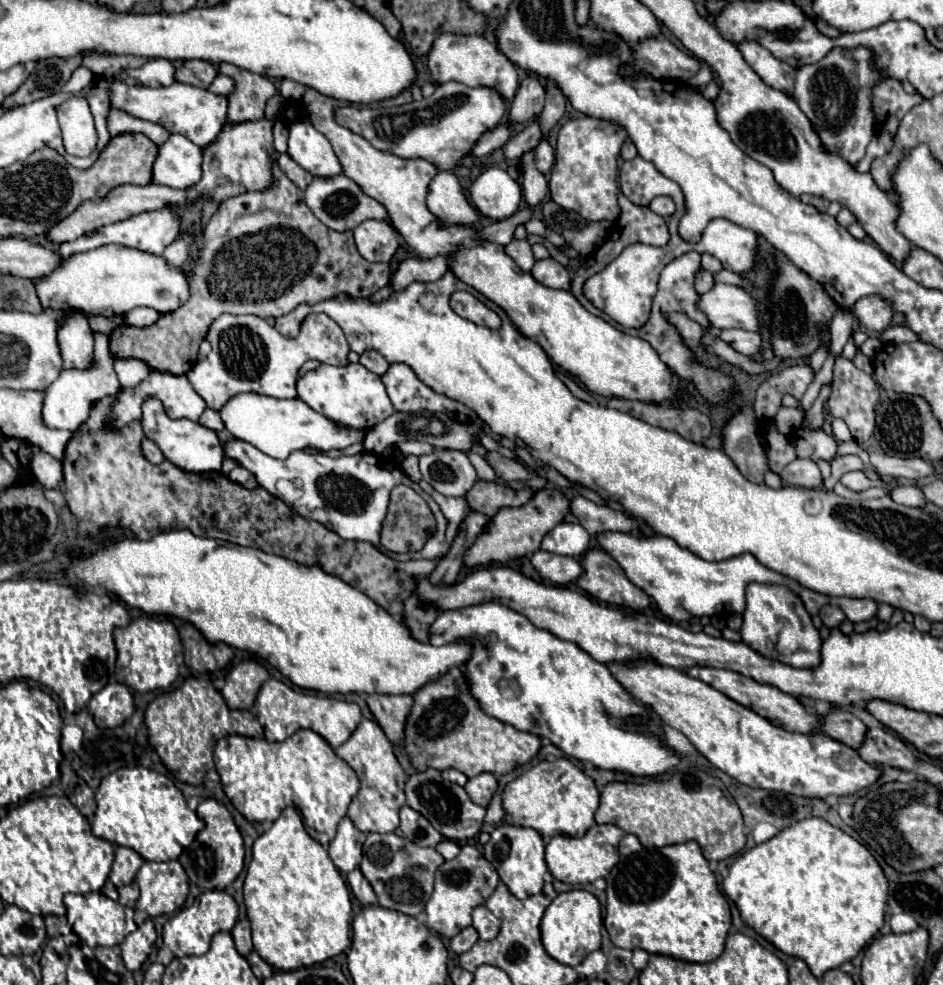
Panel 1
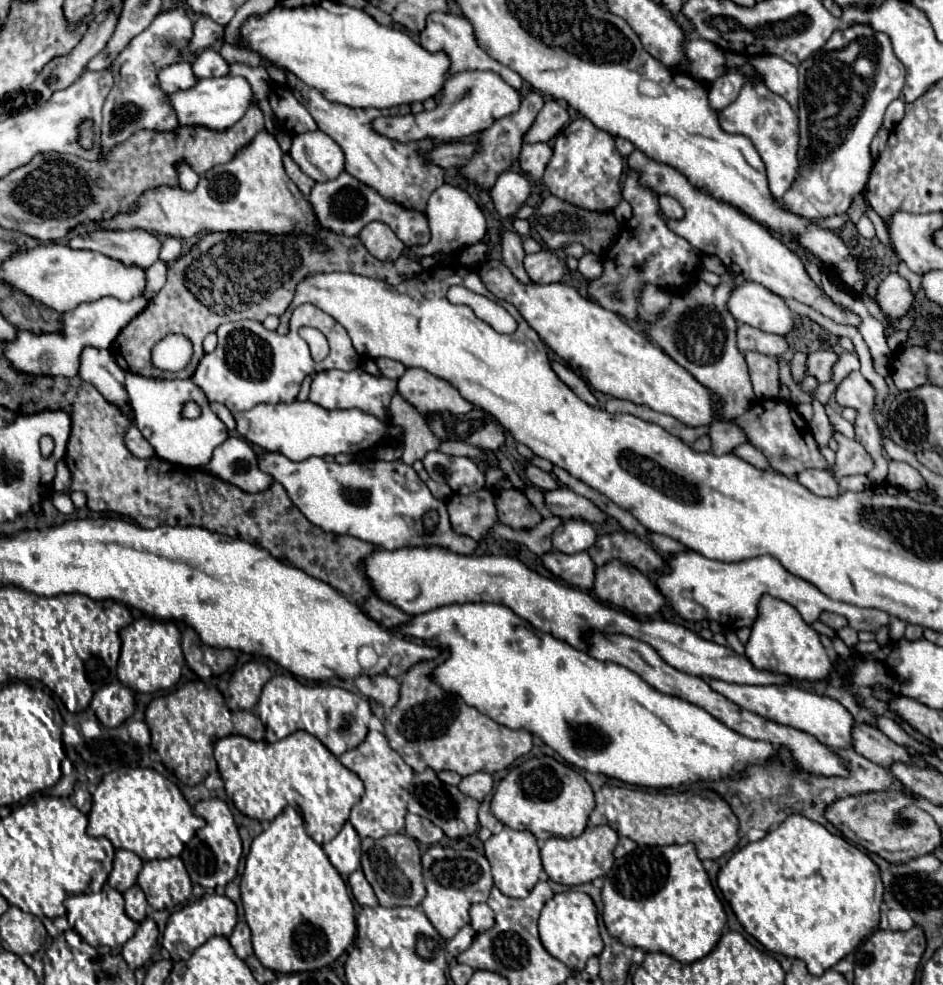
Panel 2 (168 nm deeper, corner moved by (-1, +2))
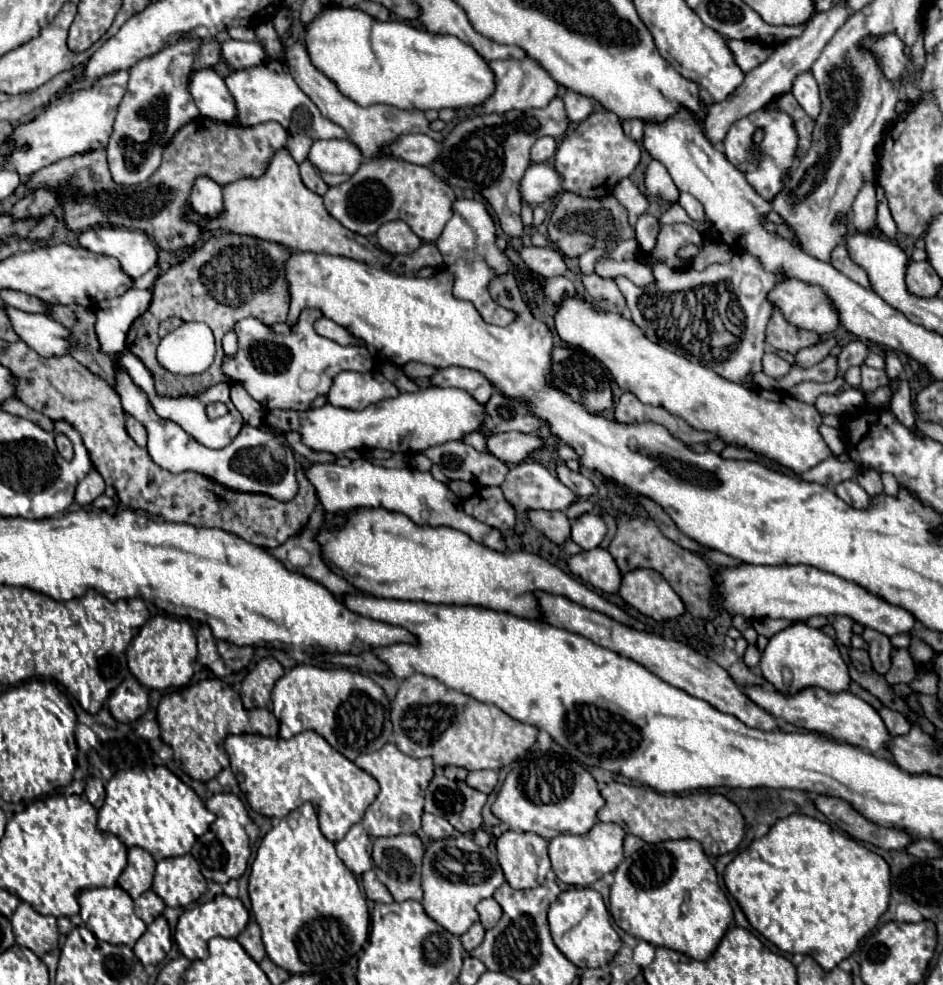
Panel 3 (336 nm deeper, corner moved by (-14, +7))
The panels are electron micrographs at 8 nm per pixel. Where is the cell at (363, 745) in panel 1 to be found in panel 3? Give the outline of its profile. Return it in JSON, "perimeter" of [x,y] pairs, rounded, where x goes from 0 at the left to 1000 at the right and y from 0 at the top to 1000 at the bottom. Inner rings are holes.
{"perimeter":[[[418,754],[407,756],[399,764],[384,764],[375,773],[403,795],[403,805],[384,829],[384,840],[392,850],[416,850],[424,846],[443,846],[450,824],[450,803],[460,787],[458,771],[439,771],[420,760]]]}

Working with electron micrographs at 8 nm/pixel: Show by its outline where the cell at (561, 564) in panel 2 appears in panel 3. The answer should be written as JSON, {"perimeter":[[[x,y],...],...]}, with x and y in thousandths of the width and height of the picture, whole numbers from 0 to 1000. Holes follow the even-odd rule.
{"perimeter":[[[638,555],[607,563],[602,568],[602,576],[607,584],[615,586],[619,592],[638,602],[653,602],[660,590],[660,582],[653,576],[649,563]]]}

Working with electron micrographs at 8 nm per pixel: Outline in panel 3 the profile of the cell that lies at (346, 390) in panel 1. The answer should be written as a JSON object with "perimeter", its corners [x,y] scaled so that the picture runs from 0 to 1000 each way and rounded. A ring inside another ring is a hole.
{"perimeter":[[[363,377],[354,383],[348,409],[365,415],[386,415],[399,407],[420,403],[424,397],[403,377],[378,379]]]}

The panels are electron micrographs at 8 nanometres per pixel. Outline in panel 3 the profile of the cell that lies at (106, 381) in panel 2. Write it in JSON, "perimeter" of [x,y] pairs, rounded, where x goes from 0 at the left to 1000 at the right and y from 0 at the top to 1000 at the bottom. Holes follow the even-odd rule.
{"perimeter":[[[121,369],[121,383],[123,383],[123,399],[127,401],[129,413],[136,421],[146,425],[155,438],[157,438],[157,460],[172,476],[180,480],[193,480],[193,478],[208,478],[225,488],[248,496],[248,498],[261,498],[261,501],[282,501],[286,505],[293,505],[297,509],[308,509],[314,498],[314,468],[310,454],[305,448],[297,442],[291,442],[288,438],[278,438],[274,434],[259,431],[252,444],[235,454],[235,456],[221,456],[212,450],[208,450],[199,440],[195,440],[187,429],[176,427],[165,421],[161,415],[157,401],[140,389],[134,375],[129,375],[125,369]]]}

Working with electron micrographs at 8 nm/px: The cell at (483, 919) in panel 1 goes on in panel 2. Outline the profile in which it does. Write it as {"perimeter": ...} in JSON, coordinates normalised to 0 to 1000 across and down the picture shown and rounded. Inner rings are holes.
{"perimeter":[[[502,918],[497,922],[497,928],[499,928],[499,942],[504,946],[514,946],[525,938],[523,924],[516,918]]]}

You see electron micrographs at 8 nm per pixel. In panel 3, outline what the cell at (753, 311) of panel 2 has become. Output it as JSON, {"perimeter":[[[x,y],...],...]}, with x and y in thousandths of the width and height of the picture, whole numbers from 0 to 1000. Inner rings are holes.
{"perimeter":[[[831,283],[814,297],[814,306],[819,306],[819,312],[827,314],[840,330],[848,330],[848,334],[880,340],[889,332],[887,314],[870,291],[844,283]]]}

